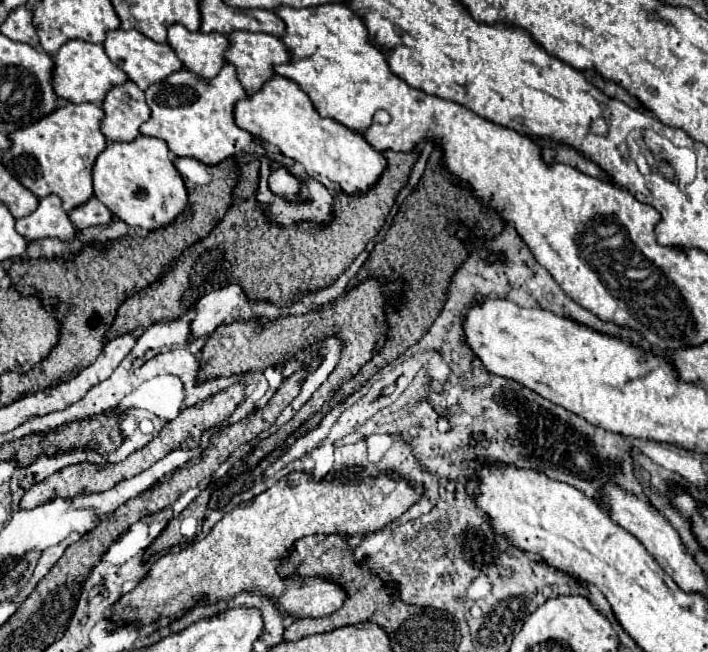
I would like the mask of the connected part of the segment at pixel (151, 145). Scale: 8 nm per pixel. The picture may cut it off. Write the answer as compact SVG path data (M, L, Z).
M139 135L129 143L109 141L93 167L93 195L135 231L151 231L173 223L187 205L185 183L171 161L163 139Z

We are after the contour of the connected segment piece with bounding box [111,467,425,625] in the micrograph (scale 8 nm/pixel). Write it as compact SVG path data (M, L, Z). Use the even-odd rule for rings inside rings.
M349 467L349 469L343 469L341 473L331 473L329 477L321 477L321 479L317 479L317 477L311 475L311 473L293 471L293 473L285 475L285 477L281 477L281 479L279 479L273 487L269 487L267 491L259 493L255 499L237 505L231 513L227 513L227 515L211 529L211 533L209 533L205 539L195 541L195 543L191 543L191 545L185 545L185 547L183 547L181 551L177 551L177 553L165 553L165 555L149 569L149 575L147 575L133 591L125 593L125 595L115 603L115 611L113 611L111 619L113 619L113 621L137 621L137 623L141 623L141 625L147 625L147 623L157 621L159 617L173 617L173 615L177 615L183 607L189 607L193 601L219 601L219 599L229 599L229 597L237 595L237 593L241 593L243 589L253 589L253 591L259 591L259 593L271 595L273 601L277 603L277 607L279 607L283 613L287 613L287 615L301 615L301 617L325 617L325 615L331 615L333 611L337 611L339 607L343 607L343 603L345 603L345 599L347 599L347 587L343 587L343 583L331 583L331 579L323 579L323 577L311 577L311 579L283 579L283 577L279 575L279 565L277 565L277 563L281 563L281 561L283 561L283 555L287 555L287 551L291 551L291 543L295 543L295 541L299 541L299 539L303 539L303 537L307 537L307 535L315 535L315 533L339 533L339 535L349 535L349 537L353 537L353 535L361 535L361 533L365 533L365 531L369 531L369 529L371 529L371 531L379 531L381 527L389 525L391 519L401 517L409 507L413 507L413 505L423 497L423 493L425 493L425 487L423 487L423 485L413 485L413 483L409 483L407 477L397 475L397 473L393 473L393 471L383 471L383 473L379 473L379 475L363 475L363 469L361 469L361 467Z

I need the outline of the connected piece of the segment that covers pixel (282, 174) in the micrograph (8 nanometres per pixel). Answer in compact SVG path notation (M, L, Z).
M275 167L273 175L269 177L269 187L271 191L275 191L277 195L285 195L285 197L297 197L297 189L299 189L299 181L283 167Z

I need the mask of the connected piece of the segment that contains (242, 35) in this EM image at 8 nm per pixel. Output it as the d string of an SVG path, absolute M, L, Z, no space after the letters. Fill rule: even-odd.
M233 31L227 35L229 47L225 51L225 61L237 69L237 79L247 93L255 93L261 85L273 75L273 65L287 63L289 51L285 49L283 41L269 33L251 33L251 31Z

